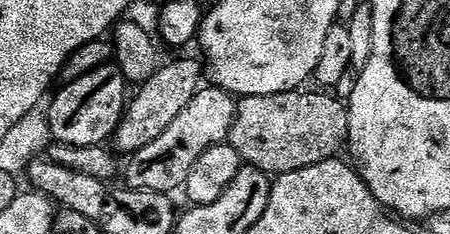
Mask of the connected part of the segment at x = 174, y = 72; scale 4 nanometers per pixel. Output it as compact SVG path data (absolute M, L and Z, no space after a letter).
M174 59L171 63L163 62L158 72L135 90L138 91L135 95L133 92L118 130L112 136L113 142L118 142L117 150L133 153L144 149L144 145L148 145L151 141L156 141L156 137L160 137L160 133L164 133L164 129L168 129L168 125L176 121L176 116L188 106L188 101L196 97L196 93L204 83L202 75L204 79L204 67L199 60L198 63L194 59Z

